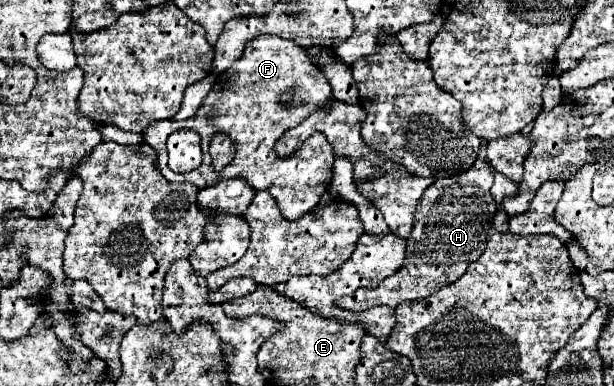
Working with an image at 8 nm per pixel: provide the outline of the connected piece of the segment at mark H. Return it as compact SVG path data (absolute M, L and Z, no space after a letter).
M478 159L474 167L464 173L436 179L424 191L416 207L414 229L408 237L404 267L392 277L386 277L376 289L360 289L348 297L340 297L336 307L356 313L376 305L398 307L404 301L426 299L434 291L458 281L466 273L468 265L476 261L486 249L488 233L496 213L496 203L490 195L492 183L494 171L482 159Z

